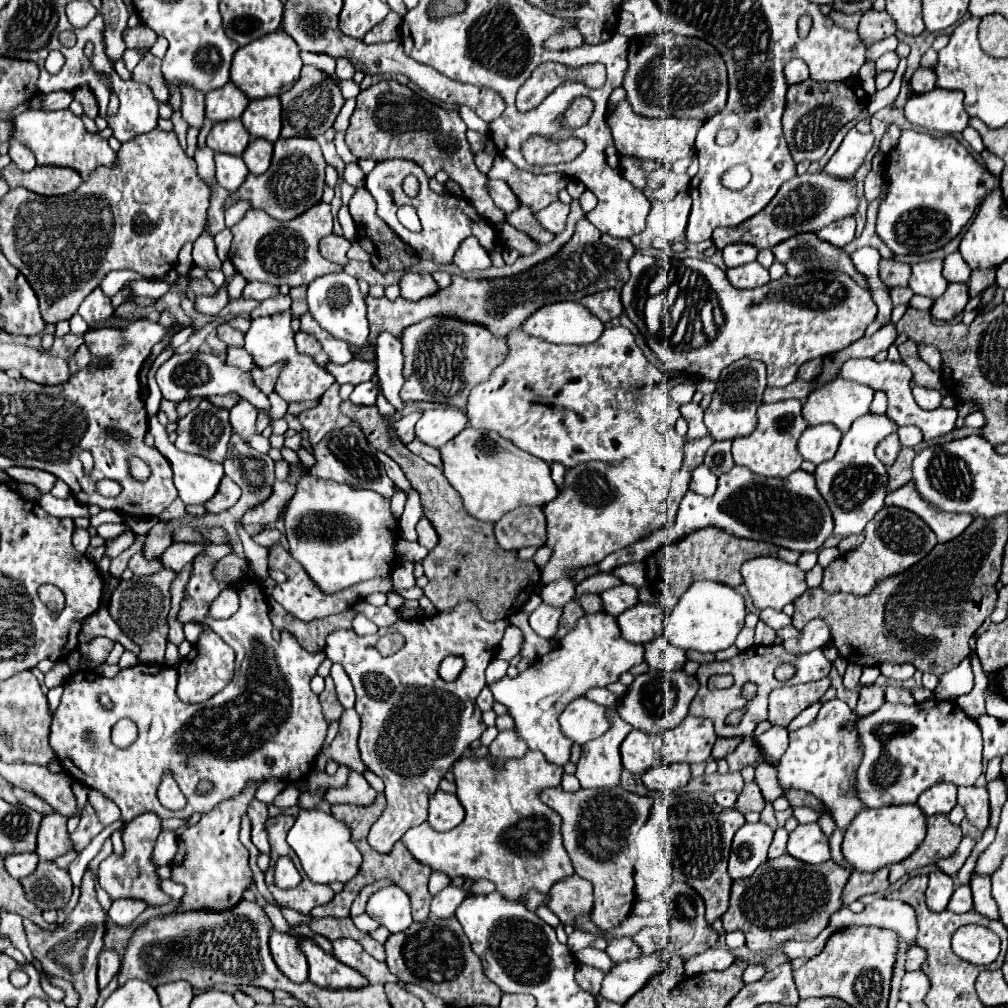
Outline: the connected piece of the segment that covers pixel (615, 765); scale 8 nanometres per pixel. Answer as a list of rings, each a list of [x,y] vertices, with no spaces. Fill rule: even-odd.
[[[608,708],[608,722],[610,722],[610,730],[606,734],[602,734],[596,740],[590,740],[588,744],[582,746],[582,758],[576,764],[576,778],[580,780],[582,788],[612,788],[620,784],[620,772],[622,772],[622,764],[620,764],[620,744],[622,740],[630,734],[632,726],[628,726],[618,714],[616,708]]]

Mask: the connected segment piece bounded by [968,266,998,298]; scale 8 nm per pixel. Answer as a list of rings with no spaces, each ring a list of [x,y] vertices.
[[[998,266],[996,268],[988,268],[988,270],[974,270],[972,272],[972,276],[968,280],[968,288],[970,288],[970,296],[972,298],[978,296],[980,292],[984,292],[988,286],[994,284],[996,270],[998,270]]]

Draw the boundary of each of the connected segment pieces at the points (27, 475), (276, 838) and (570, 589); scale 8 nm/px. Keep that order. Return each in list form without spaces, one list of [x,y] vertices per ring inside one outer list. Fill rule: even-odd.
[[[8,468],[6,470],[10,474],[10,478],[14,482],[28,482],[28,484],[34,484],[38,486],[40,492],[50,492],[50,488],[54,486],[56,482],[56,476],[54,474],[48,474],[44,470],[34,470],[34,468]]]
[[[278,814],[274,818],[268,818],[266,832],[270,840],[270,856],[278,856],[278,852],[292,852],[292,848],[286,844],[286,834],[292,824],[294,824],[294,816]]]
[[[558,580],[558,582],[546,584],[542,588],[540,596],[544,602],[548,602],[548,606],[564,608],[566,602],[570,602],[574,598],[574,588],[576,588],[576,584],[572,580]]]

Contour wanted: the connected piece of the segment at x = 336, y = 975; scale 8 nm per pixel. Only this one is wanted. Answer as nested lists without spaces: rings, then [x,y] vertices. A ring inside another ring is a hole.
[[[302,940],[300,948],[308,958],[308,964],[310,964],[308,980],[312,984],[322,986],[322,988],[336,988],[336,990],[364,988],[364,986],[370,984],[362,974],[344,966],[334,956],[328,956],[316,942]]]

